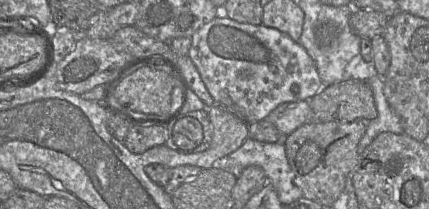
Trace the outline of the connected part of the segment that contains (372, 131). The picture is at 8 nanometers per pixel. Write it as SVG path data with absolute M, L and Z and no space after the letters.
M379 75L368 80L373 91L377 109L377 117L368 121L366 131L358 144L358 153L361 155L376 136L383 132L405 134L398 116L390 108L384 95L384 79Z

